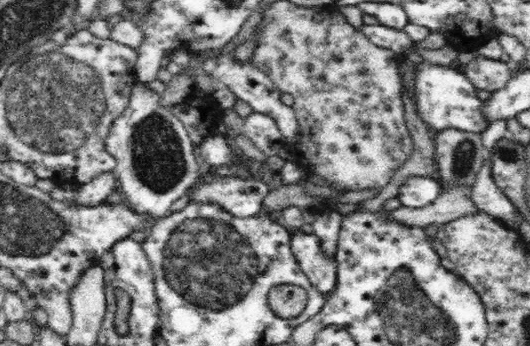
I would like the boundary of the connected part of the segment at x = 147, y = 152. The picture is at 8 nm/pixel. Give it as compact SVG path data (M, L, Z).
M138 80L131 92L130 104L114 120L106 148L117 163L115 178L120 181L123 202L138 213L162 218L171 213L172 202L197 182L200 168L184 124L168 107L162 106L159 94Z

